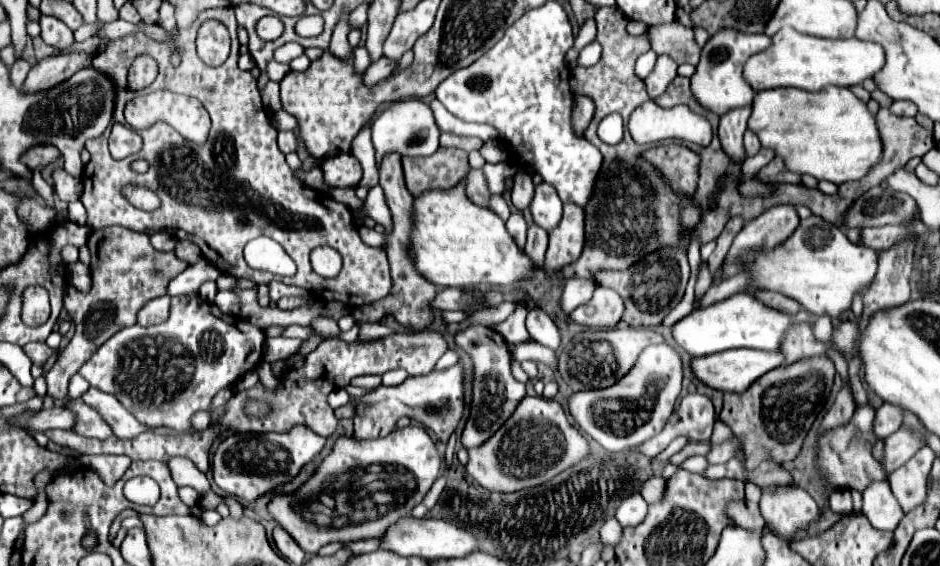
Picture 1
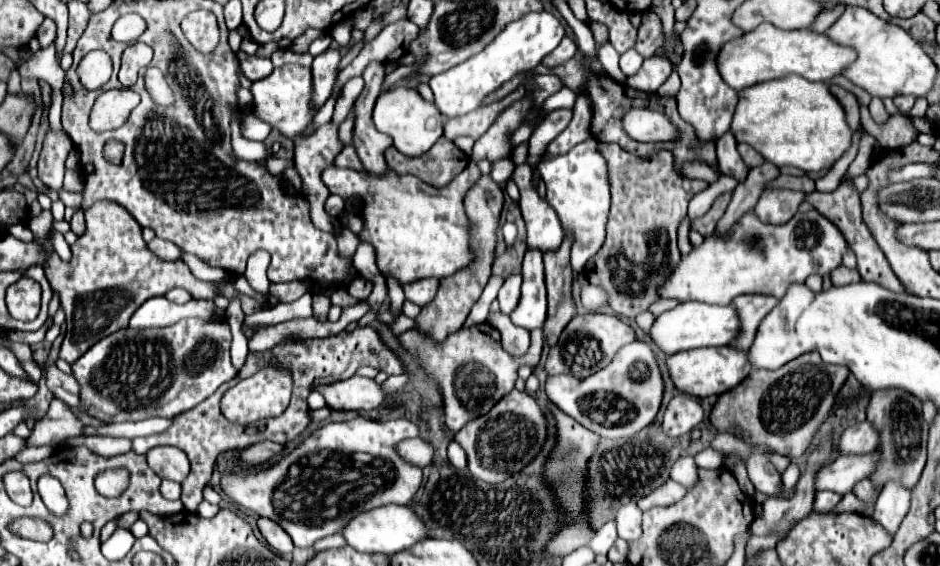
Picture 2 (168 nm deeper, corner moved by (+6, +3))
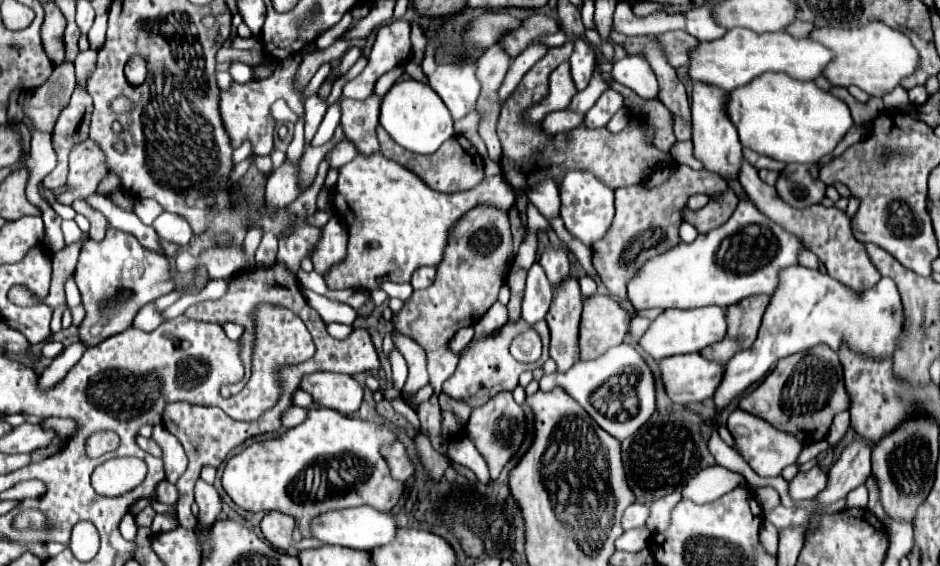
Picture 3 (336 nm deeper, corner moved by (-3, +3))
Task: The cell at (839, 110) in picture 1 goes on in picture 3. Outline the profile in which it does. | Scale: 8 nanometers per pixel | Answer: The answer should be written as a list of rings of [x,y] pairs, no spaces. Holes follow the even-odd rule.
[[[764,73],[750,85],[734,89],[728,99],[728,115],[744,147],[782,163],[818,163],[852,127],[848,105],[822,91],[814,81],[800,81],[786,73]]]

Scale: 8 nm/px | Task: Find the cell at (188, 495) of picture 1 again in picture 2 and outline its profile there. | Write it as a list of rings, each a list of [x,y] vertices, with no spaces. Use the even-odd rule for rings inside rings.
[[[163,481],[163,483],[161,483],[161,495],[163,495],[165,499],[179,499],[179,495],[181,495],[181,493],[179,493],[179,491],[181,491],[179,487],[181,487],[179,483]]]

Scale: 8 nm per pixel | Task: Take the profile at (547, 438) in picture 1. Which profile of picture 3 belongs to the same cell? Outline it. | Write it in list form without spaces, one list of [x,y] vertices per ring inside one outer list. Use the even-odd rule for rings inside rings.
[[[502,391],[502,393],[494,395],[486,405],[474,409],[470,415],[470,421],[466,425],[466,437],[476,445],[476,449],[480,451],[484,461],[488,463],[492,479],[496,479],[500,475],[500,471],[510,463],[510,459],[518,453],[526,435],[528,435],[526,413],[514,401],[512,391]]]

